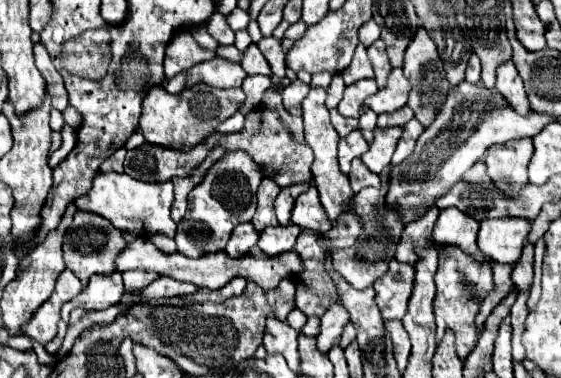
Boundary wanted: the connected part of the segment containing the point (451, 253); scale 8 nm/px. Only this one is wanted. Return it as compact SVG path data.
M442 246L438 250L440 254L440 266L436 272L436 298L434 298L434 316L436 316L436 342L442 340L446 330L452 330L456 334L456 350L458 358L466 362L468 354L474 350L478 342L480 328L476 326L476 314L480 310L480 302L488 296L488 292L494 286L492 278L492 266L476 262L470 254L462 252L458 246Z

